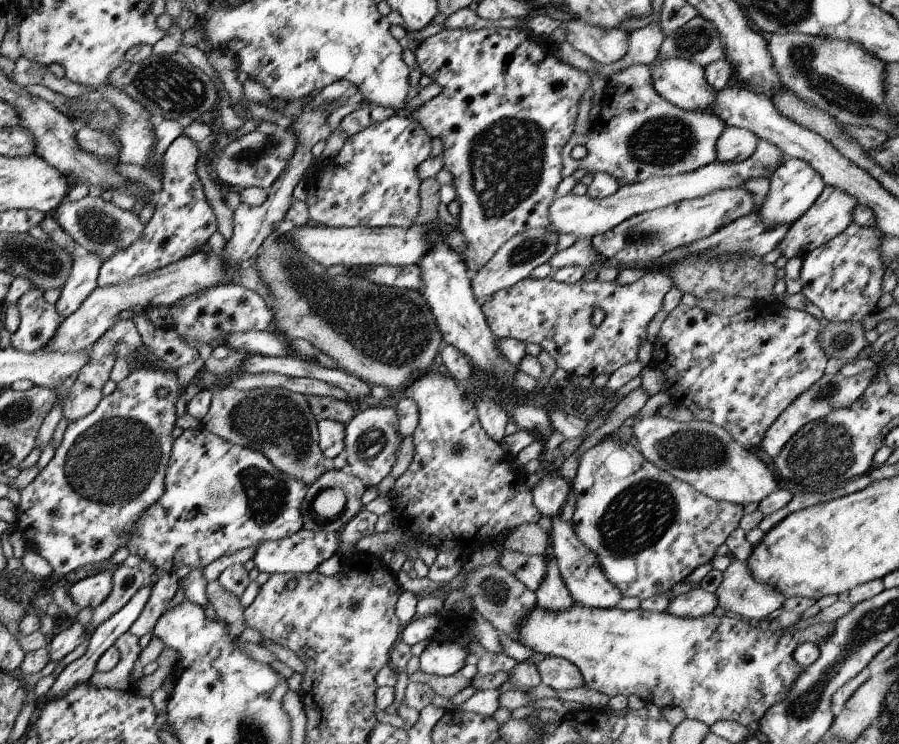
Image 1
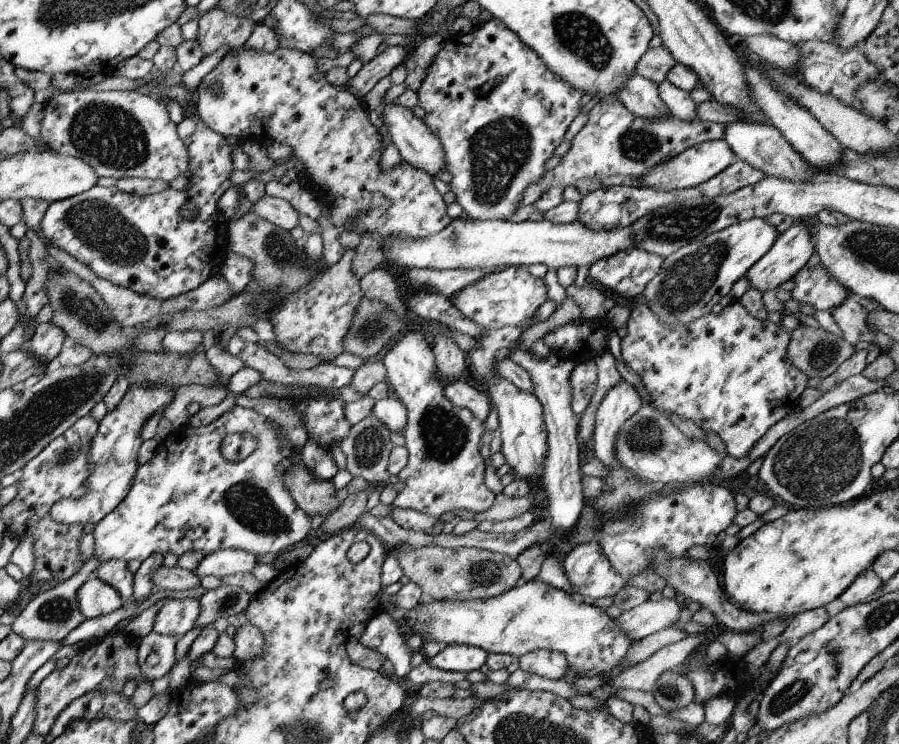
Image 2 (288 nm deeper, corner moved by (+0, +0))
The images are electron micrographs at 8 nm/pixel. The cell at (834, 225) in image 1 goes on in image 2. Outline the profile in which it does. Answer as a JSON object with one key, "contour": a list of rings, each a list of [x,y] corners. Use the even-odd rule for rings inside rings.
{"contour":[[[795,222],[787,232],[783,232],[775,244],[769,248],[769,252],[765,256],[761,256],[747,272],[745,272],[745,278],[749,282],[749,286],[753,290],[759,290],[761,294],[765,290],[779,290],[779,284],[783,284],[785,280],[793,280],[805,266],[807,266],[807,260],[813,256],[815,252],[815,246],[813,246],[813,240],[811,240],[811,234],[809,234],[809,228],[801,222]]]}

